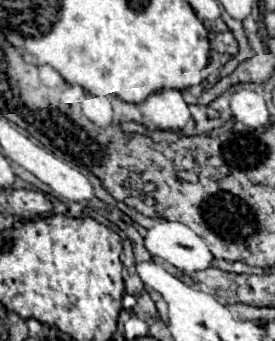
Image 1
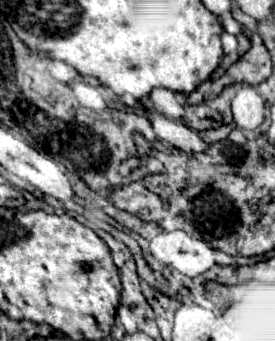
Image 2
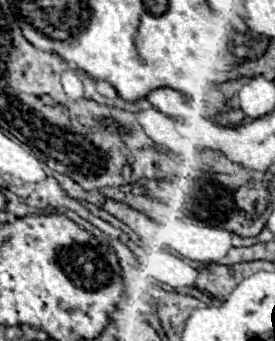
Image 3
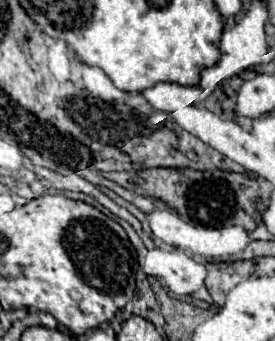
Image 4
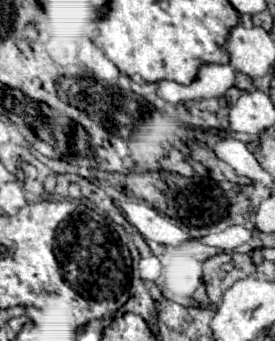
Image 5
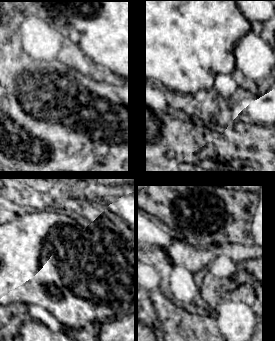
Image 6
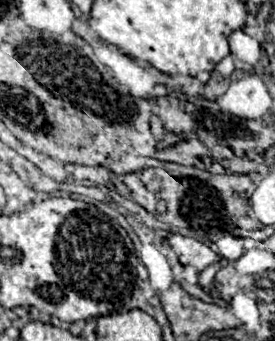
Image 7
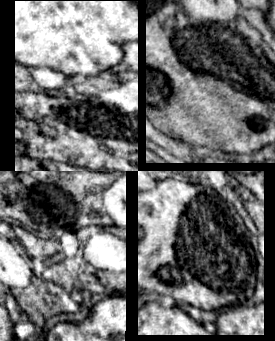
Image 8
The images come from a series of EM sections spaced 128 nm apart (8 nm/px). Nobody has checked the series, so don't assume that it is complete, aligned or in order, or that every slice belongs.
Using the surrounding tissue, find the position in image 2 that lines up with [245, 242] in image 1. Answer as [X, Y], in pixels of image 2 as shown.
[235, 246]

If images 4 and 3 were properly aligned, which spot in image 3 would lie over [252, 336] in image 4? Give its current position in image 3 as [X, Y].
[254, 329]

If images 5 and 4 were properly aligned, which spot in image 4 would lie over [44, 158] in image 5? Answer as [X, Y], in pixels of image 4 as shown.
[33, 167]

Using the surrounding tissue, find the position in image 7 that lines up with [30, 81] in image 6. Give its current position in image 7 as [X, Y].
[43, 63]

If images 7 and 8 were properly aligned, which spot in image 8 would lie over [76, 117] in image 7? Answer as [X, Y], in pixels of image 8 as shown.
[216, 100]

